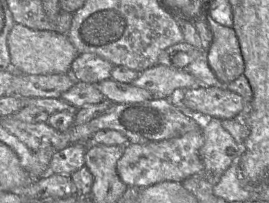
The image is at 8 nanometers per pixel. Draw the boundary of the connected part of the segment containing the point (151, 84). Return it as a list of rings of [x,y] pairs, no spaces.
[[[156,64],[142,71],[133,84],[149,91],[153,98],[168,98],[176,89],[192,88],[196,81],[184,69]]]

